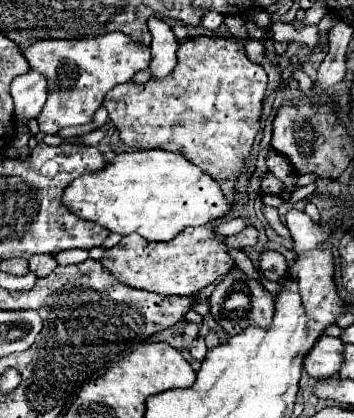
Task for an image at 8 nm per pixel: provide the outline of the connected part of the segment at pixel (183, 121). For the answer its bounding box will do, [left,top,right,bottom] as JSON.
[103,36,267,198]

